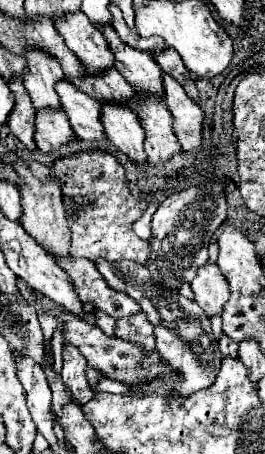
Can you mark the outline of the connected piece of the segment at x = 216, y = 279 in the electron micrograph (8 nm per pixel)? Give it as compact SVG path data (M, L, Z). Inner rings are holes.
M207 262L197 270L191 288L195 302L205 310L209 318L223 312L223 304L229 300L229 284L215 262Z

